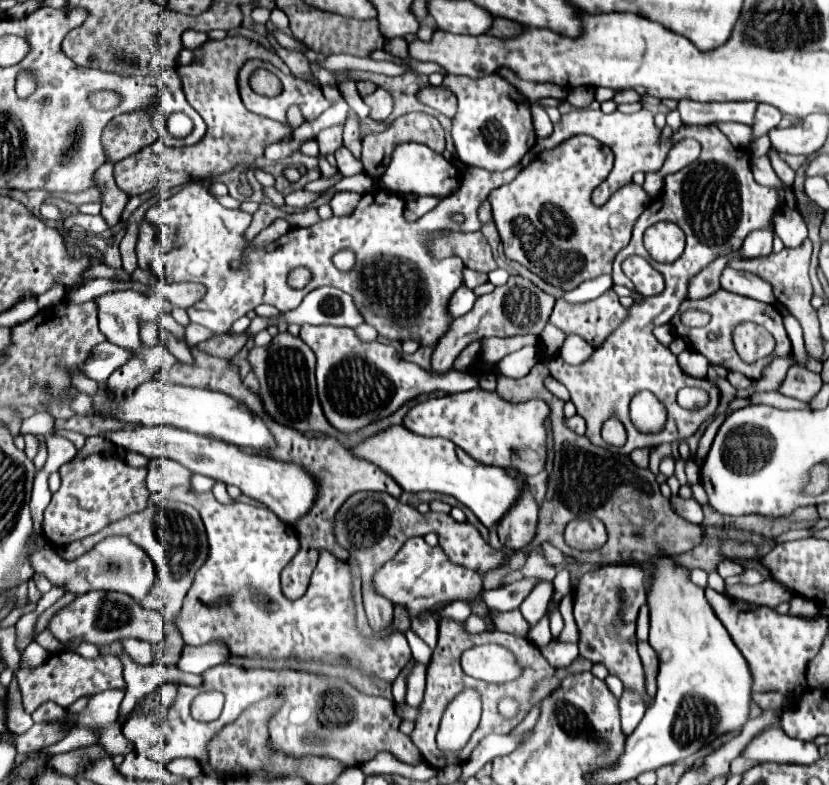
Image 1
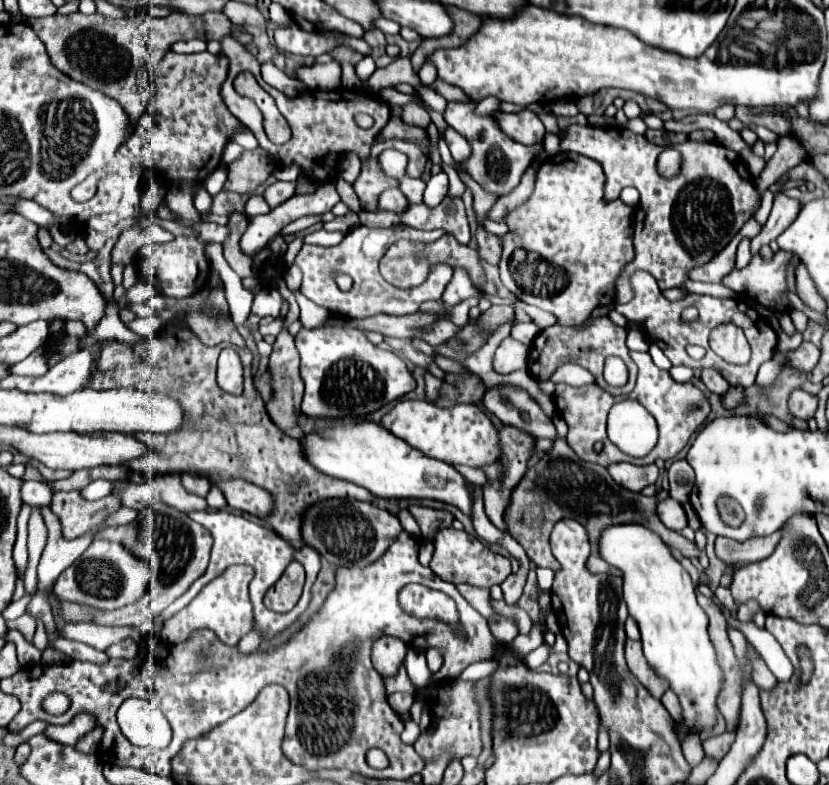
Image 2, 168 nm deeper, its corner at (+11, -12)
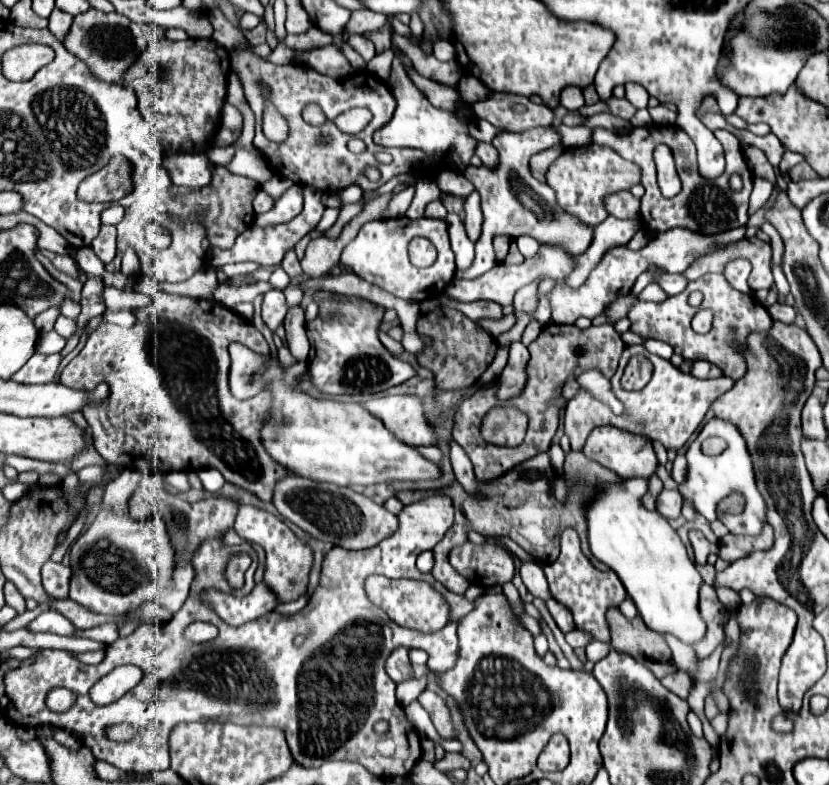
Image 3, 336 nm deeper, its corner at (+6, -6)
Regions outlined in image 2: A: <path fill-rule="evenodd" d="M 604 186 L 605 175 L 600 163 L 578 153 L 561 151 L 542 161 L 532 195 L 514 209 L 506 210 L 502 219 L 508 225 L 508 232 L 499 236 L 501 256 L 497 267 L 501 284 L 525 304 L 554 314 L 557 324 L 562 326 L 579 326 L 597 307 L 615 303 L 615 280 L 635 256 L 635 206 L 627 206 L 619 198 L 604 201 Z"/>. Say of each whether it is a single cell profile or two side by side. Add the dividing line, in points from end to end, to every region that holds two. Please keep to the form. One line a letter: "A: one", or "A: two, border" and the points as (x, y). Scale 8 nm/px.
A: one

